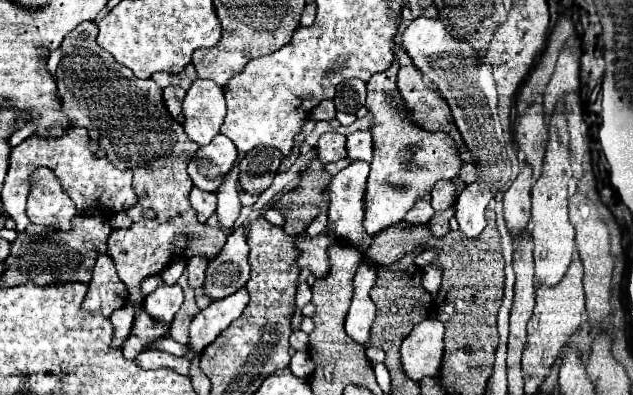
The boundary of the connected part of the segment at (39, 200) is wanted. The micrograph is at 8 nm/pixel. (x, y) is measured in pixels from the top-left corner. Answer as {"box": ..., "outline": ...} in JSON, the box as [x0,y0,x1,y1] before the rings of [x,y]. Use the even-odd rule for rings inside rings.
{"box":[27,166,77,230],"outline":[[[39,166],[31,174],[31,190],[27,196],[27,218],[33,224],[53,226],[57,230],[71,228],[71,218],[77,214],[73,200],[63,192],[49,168]]]}

